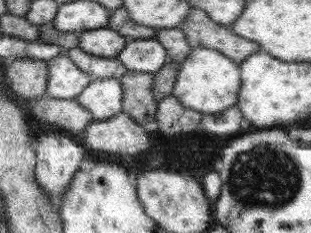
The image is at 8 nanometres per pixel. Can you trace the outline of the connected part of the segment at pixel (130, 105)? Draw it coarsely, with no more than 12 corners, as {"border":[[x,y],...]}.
{"border":[[127,71],[122,112],[137,124],[155,121],[154,75]]}

